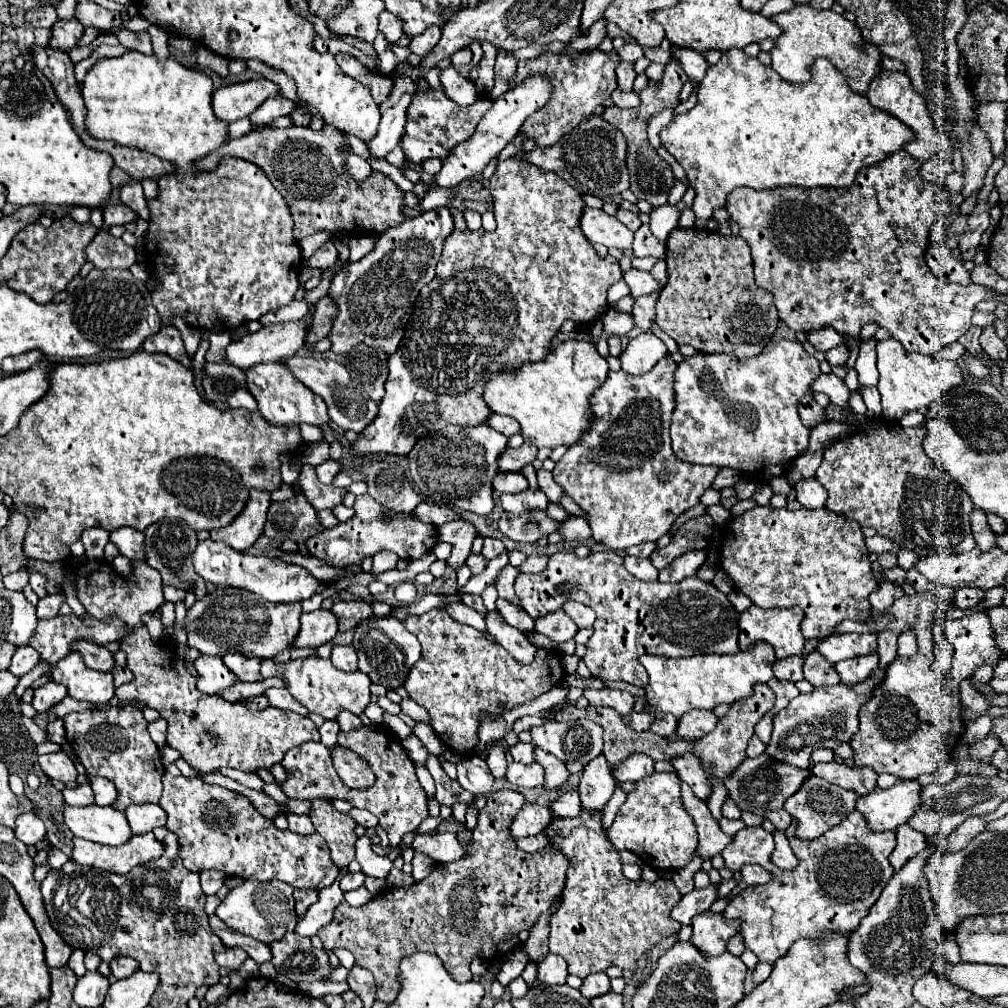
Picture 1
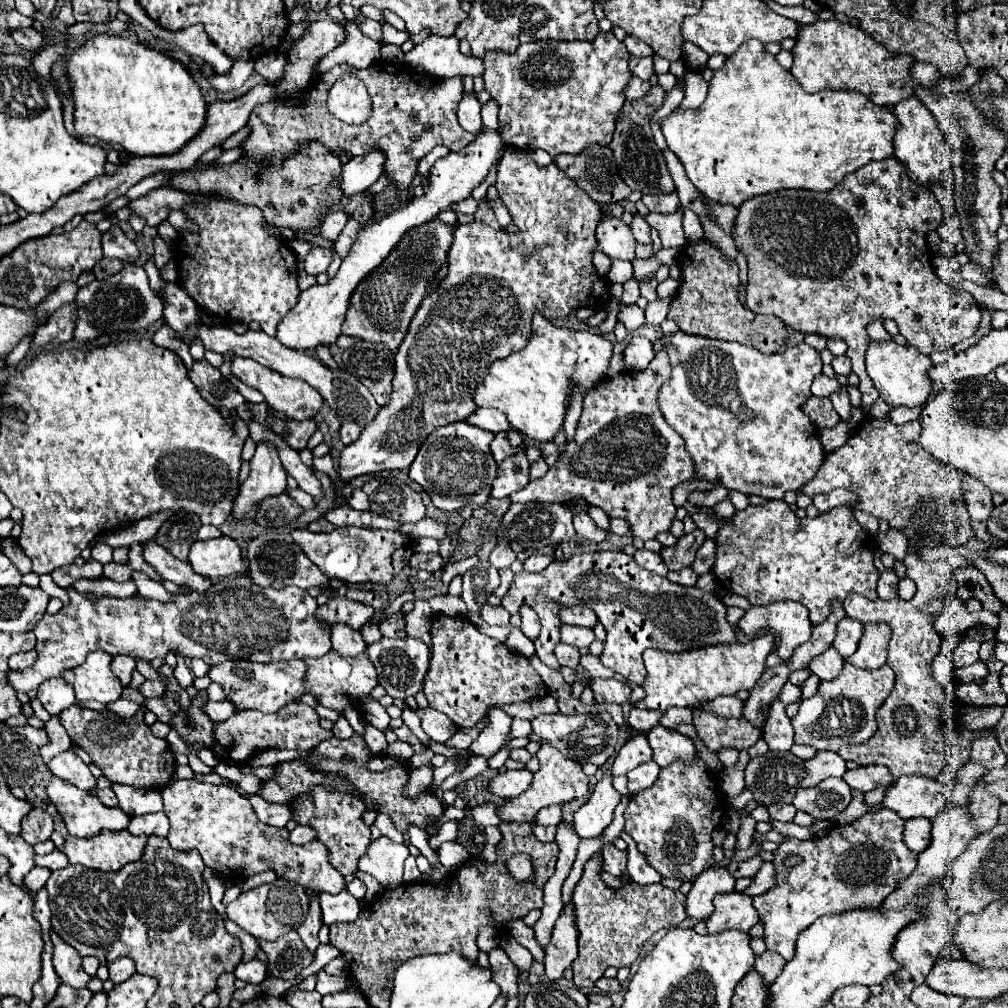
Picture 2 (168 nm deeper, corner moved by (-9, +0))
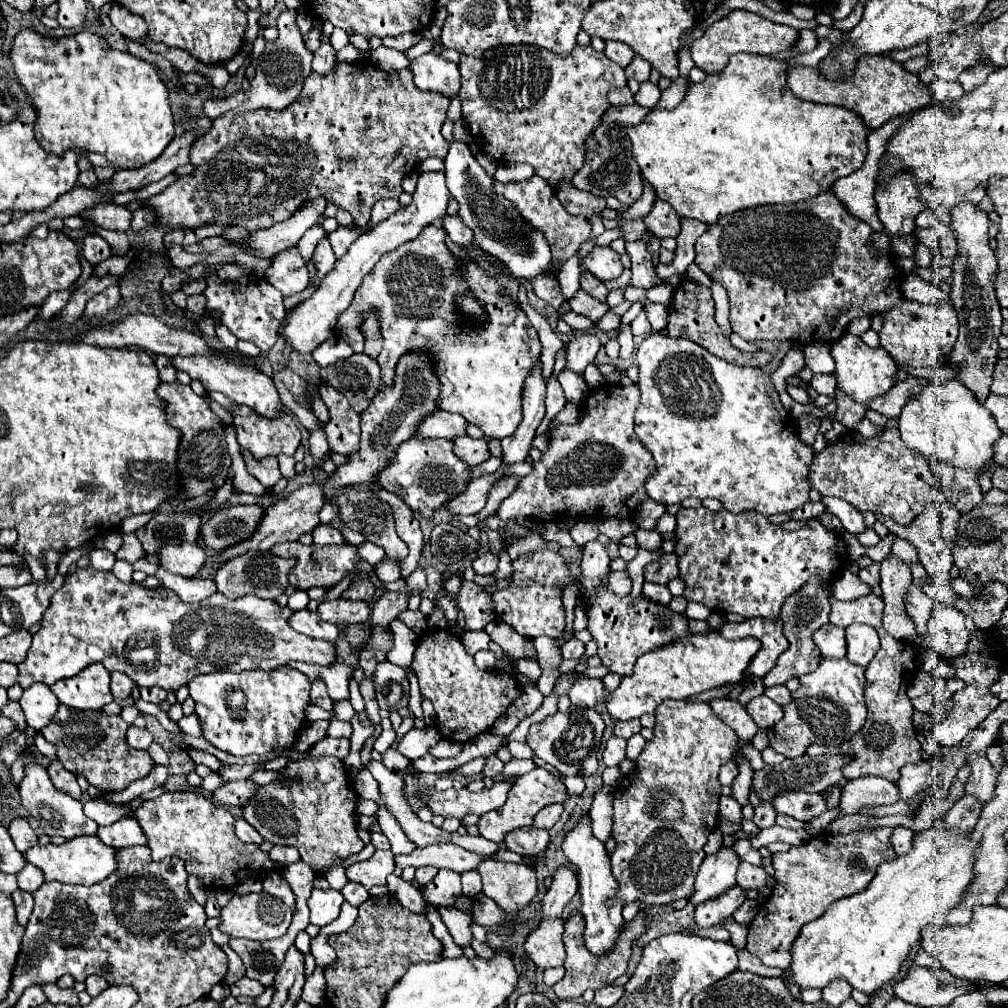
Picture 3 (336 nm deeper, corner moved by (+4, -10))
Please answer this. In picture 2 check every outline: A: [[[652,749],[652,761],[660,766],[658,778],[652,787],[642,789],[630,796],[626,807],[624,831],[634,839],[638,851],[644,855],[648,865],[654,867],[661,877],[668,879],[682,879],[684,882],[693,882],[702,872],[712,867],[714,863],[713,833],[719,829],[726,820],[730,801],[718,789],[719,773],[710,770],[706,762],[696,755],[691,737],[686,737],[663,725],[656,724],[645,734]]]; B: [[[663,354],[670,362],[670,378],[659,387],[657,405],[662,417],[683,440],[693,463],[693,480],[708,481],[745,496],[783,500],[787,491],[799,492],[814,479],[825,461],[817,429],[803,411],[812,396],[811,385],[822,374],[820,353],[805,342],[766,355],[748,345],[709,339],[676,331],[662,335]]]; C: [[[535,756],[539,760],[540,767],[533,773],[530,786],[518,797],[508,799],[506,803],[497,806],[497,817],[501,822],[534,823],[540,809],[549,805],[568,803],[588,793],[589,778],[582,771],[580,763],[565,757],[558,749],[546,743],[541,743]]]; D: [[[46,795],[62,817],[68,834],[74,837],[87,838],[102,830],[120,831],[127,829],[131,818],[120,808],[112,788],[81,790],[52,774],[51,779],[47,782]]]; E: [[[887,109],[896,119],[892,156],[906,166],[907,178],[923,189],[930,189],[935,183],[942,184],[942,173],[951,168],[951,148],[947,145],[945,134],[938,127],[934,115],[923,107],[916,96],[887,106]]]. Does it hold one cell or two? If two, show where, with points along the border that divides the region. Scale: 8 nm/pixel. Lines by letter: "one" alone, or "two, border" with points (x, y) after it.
A: two, border (696, 755), (688, 760), (675, 759), (660, 768)
B: one
C: one
D: two, border (97, 789), (95, 794), (104, 805), (118, 806)
E: one

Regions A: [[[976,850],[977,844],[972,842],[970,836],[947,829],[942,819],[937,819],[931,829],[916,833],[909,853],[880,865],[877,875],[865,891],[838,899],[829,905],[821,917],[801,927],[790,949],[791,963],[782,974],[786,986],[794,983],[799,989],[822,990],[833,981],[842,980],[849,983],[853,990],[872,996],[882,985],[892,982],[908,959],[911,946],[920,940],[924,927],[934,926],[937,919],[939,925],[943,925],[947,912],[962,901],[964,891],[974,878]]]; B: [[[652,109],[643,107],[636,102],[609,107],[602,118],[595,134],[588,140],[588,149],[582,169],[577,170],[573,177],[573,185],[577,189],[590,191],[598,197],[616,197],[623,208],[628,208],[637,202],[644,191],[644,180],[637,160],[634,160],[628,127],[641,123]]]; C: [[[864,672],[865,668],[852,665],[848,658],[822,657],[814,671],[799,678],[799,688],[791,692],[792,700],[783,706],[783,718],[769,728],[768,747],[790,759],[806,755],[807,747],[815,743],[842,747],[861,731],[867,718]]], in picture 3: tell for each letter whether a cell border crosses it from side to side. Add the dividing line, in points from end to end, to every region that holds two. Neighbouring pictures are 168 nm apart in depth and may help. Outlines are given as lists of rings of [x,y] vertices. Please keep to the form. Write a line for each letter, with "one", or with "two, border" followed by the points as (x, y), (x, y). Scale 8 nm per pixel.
A: one
B: one
C: one

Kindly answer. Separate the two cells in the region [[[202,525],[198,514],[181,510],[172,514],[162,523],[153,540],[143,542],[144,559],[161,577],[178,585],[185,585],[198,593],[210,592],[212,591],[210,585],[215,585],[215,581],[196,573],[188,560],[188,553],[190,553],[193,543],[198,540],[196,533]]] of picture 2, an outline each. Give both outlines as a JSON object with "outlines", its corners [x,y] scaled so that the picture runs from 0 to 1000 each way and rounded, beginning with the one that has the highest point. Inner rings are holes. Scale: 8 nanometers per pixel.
{"outlines":[[[[183,506],[174,508],[161,519],[152,538],[169,547],[173,553],[188,558],[187,549],[191,539],[196,536],[194,529],[200,521],[199,514],[194,509]]],[[[152,536],[142,538],[142,551],[145,558],[149,559],[160,572],[177,580],[184,580],[191,587],[208,587],[208,580],[213,580],[213,576],[194,568],[188,558],[173,553],[169,547]]]]}

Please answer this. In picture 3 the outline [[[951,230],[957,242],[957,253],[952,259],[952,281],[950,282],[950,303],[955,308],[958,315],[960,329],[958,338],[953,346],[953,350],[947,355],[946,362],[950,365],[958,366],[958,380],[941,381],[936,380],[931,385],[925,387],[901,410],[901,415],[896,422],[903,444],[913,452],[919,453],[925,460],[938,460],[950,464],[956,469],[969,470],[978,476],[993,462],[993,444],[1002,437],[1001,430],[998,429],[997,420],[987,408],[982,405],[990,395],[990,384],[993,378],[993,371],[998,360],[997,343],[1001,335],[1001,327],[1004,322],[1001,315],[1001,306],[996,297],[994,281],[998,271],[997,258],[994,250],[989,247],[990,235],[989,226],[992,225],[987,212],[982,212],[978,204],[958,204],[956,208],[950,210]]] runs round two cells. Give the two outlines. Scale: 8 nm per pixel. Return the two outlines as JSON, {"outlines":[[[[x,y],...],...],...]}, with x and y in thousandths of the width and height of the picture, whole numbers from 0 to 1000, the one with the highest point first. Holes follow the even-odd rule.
{"outlines":[[[[950,202],[942,208],[943,228],[949,240],[949,251],[944,257],[944,279],[942,280],[942,301],[950,313],[952,326],[945,347],[939,352],[938,359],[950,363],[950,378],[965,388],[972,400],[982,392],[982,381],[990,357],[989,340],[996,319],[993,304],[988,295],[986,279],[990,269],[986,248],[981,245],[981,224],[984,223],[979,210],[974,210],[970,202]]],[[[929,377],[894,407],[889,419],[896,440],[918,456],[931,456],[970,472],[985,458],[985,440],[994,434],[989,417],[953,378]]]]}

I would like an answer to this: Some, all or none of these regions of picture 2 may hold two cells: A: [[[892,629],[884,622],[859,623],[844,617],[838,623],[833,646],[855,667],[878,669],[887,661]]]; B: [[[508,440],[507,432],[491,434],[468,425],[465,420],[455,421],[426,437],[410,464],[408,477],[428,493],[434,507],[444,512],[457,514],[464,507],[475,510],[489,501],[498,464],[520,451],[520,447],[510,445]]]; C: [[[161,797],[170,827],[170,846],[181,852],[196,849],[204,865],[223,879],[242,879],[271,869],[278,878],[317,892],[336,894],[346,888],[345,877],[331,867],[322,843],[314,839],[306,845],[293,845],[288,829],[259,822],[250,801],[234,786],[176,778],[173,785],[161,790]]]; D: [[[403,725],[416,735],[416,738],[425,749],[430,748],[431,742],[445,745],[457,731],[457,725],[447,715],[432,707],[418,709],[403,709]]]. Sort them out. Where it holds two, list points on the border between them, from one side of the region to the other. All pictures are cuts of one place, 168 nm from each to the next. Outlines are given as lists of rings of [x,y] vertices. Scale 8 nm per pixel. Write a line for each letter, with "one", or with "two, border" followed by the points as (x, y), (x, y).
A: two, border (863, 624), (857, 647), (846, 658)
B: two, border (494, 434), (488, 443), (490, 453), (498, 463)
C: one
D: two, border (416, 711), (421, 729), (431, 741)

